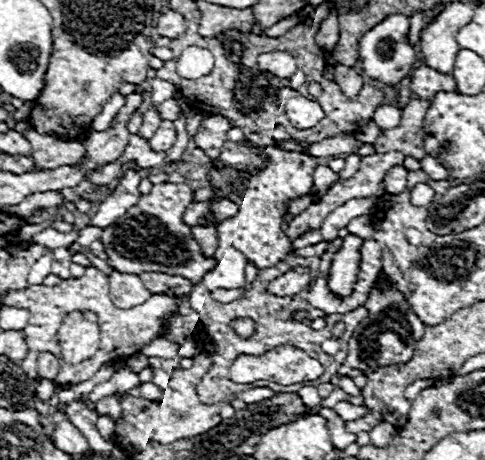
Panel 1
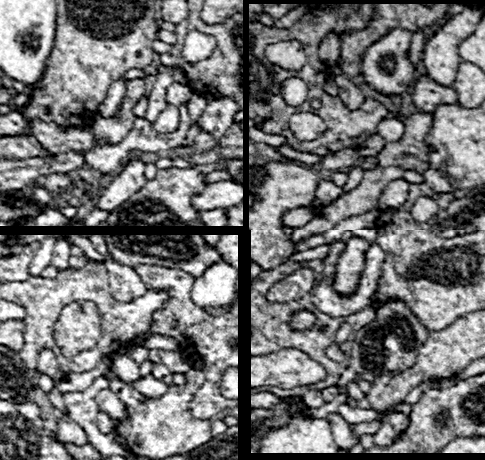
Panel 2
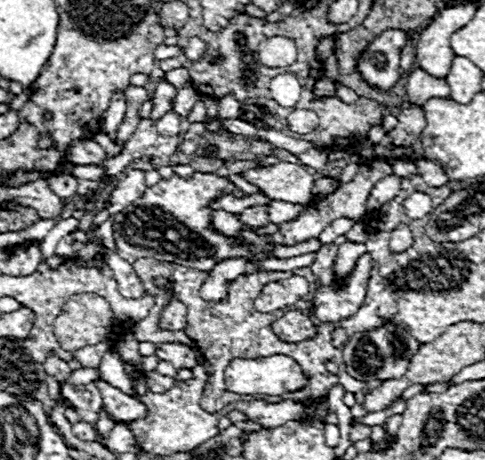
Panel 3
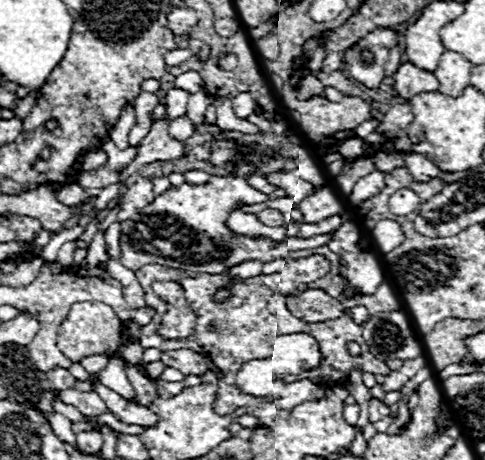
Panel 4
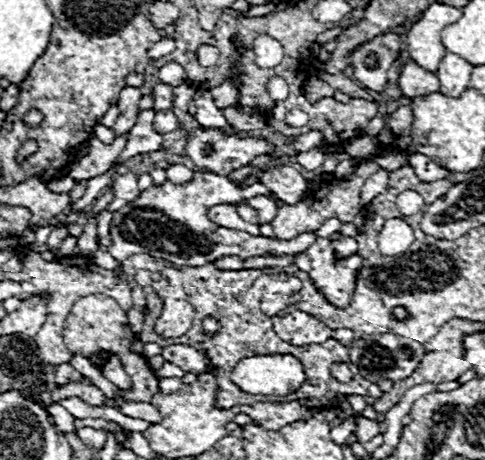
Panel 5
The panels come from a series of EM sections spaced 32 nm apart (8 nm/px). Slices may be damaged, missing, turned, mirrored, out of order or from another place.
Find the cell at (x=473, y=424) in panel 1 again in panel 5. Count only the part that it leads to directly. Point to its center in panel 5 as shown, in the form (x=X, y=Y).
(x=445, y=425)

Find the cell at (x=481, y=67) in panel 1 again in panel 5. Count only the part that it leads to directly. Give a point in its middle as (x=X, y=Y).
(x=454, y=75)

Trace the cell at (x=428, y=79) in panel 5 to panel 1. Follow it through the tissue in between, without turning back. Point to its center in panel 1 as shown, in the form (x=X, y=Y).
(x=425, y=82)

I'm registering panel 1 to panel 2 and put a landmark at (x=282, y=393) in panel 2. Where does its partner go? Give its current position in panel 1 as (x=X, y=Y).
(x=278, y=389)

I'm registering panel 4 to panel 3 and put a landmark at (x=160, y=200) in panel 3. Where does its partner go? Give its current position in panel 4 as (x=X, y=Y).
(x=169, y=205)

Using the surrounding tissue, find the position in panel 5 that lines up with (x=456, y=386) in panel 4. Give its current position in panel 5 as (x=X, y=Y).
(x=476, y=391)

